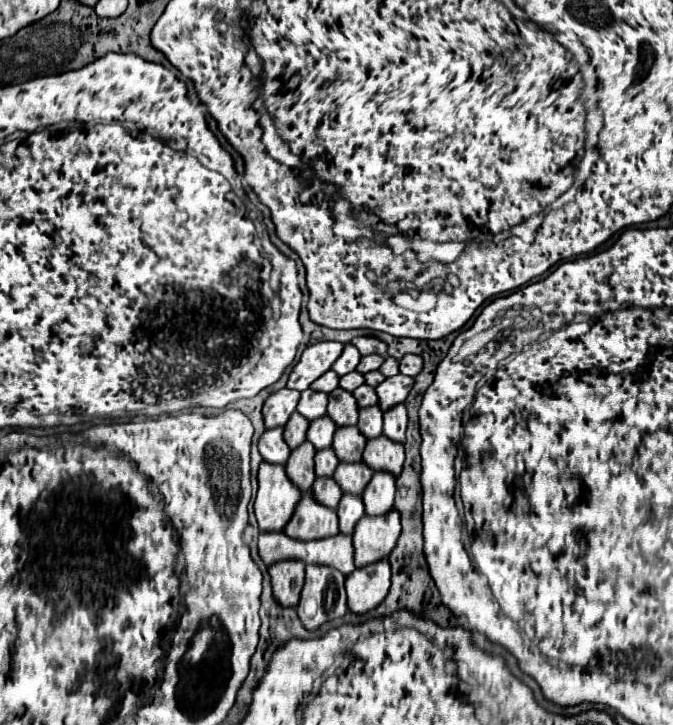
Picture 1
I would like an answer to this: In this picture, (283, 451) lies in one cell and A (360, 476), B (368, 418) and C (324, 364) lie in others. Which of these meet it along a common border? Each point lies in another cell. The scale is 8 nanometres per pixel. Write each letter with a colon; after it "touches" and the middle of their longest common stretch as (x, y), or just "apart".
A: apart
B: apart
C: apart

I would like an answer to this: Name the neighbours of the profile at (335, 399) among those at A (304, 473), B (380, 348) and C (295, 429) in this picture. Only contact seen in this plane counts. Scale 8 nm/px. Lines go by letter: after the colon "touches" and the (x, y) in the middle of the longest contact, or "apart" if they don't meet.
A: apart
B: apart
C: apart

